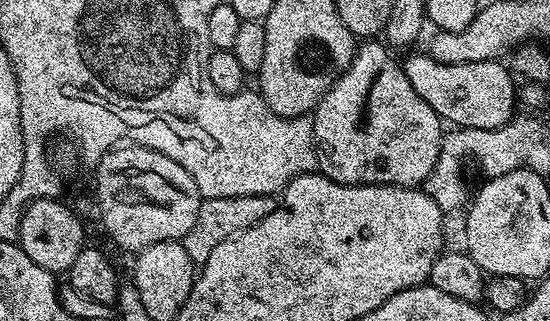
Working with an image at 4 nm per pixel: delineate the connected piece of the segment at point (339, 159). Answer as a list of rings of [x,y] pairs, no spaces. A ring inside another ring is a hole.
[[[375,38],[364,39],[356,47],[355,56],[349,62],[347,69],[341,74],[341,78],[337,78],[335,85],[324,94],[310,117],[313,126],[313,138],[315,139],[315,163],[318,171],[328,176],[333,182],[338,184],[396,184],[398,188],[413,188],[422,185],[423,181],[429,178],[433,166],[437,166],[437,158],[445,135],[444,121],[439,119],[439,116],[433,110],[433,106],[429,106],[429,102],[425,102],[425,98],[421,98],[421,94],[417,94],[417,90],[413,90],[413,86],[409,86],[409,78],[405,78],[402,63],[398,59],[395,61],[390,55],[394,56],[386,43]]]

